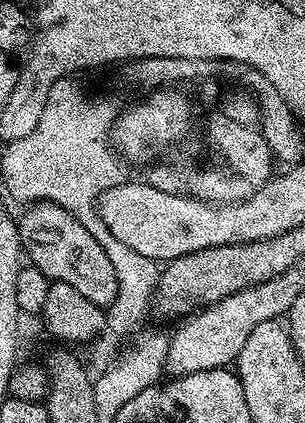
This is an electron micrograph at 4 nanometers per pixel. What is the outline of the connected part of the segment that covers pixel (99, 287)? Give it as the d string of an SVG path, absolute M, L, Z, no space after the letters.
M37 201L28 204L18 218L19 243L32 266L40 269L50 281L69 283L80 295L85 295L89 303L106 307L117 296L117 278L113 266L109 263L103 247L61 206L49 201Z

